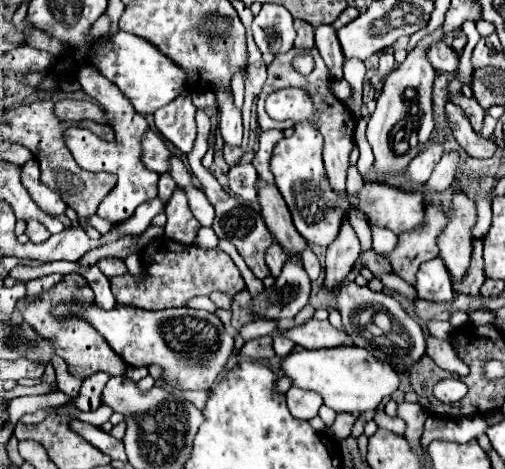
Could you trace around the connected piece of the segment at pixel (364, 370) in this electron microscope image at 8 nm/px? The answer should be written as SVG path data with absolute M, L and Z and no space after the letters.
M336 347L336 349L300 349L292 351L280 369L292 379L298 389L308 389L324 399L324 405L336 413L360 415L364 411L376 409L380 401L398 389L398 373L390 363L378 361L370 351L360 347Z

